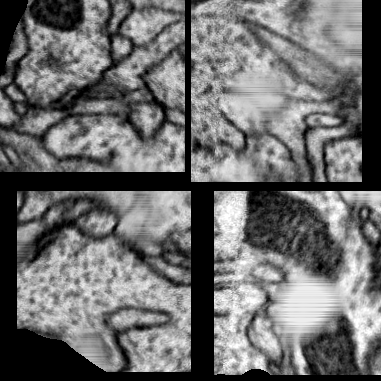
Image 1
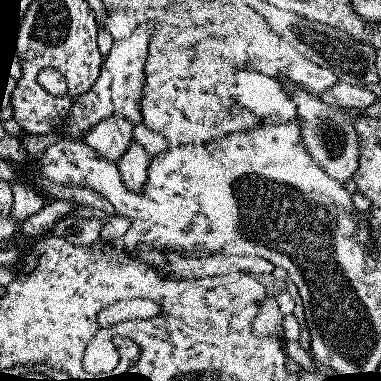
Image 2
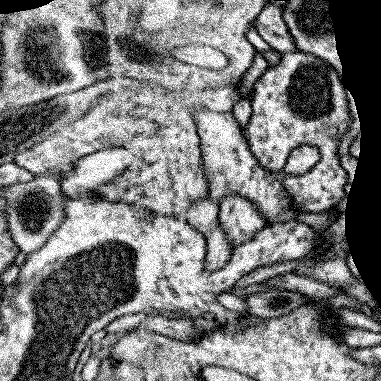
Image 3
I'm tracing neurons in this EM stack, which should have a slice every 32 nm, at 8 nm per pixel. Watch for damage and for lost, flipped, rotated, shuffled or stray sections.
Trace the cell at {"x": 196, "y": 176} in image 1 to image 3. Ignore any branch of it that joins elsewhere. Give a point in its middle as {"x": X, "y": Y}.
{"x": 116, "y": 257}

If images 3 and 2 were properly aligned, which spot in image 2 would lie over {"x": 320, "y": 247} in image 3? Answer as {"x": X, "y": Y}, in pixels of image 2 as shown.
{"x": 38, "y": 175}

